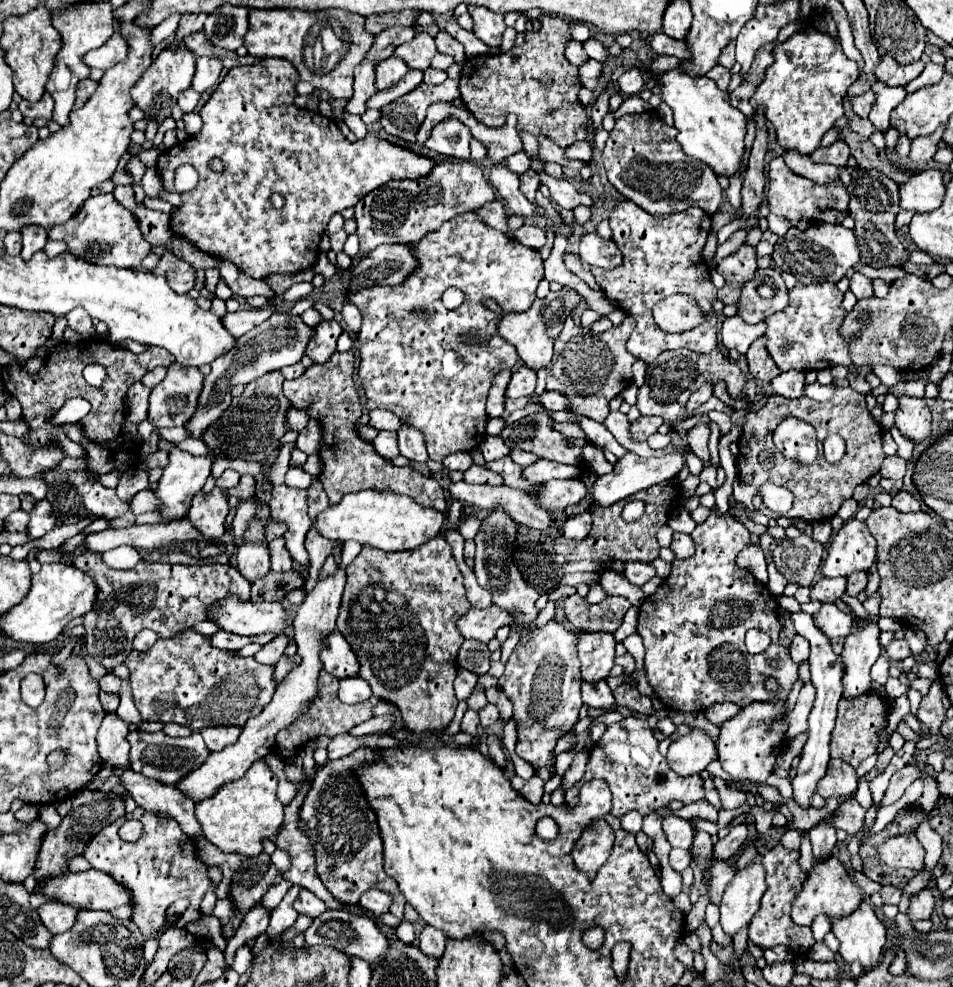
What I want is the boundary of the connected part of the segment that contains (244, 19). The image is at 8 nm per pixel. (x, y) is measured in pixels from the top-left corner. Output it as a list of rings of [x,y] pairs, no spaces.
[[[222,4],[220,8],[216,8],[204,24],[204,34],[208,36],[208,40],[224,50],[240,48],[246,30],[248,30],[248,8],[232,4]]]

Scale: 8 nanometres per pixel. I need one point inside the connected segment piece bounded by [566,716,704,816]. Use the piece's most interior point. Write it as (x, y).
(626, 757)

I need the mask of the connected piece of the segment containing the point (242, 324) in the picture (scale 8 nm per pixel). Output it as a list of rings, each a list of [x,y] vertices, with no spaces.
[[[268,298],[268,308],[238,310],[234,314],[226,314],[222,320],[224,320],[224,326],[232,332],[232,336],[240,338],[242,334],[246,334],[248,330],[252,330],[254,326],[262,324],[264,320],[268,320],[272,314],[274,314],[274,300]]]

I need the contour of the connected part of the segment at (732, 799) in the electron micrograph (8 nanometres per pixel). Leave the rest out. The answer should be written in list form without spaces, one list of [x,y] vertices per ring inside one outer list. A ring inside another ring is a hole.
[[[724,782],[718,786],[718,792],[720,792],[720,802],[722,802],[724,810],[736,810],[746,804],[746,792],[732,790]]]

